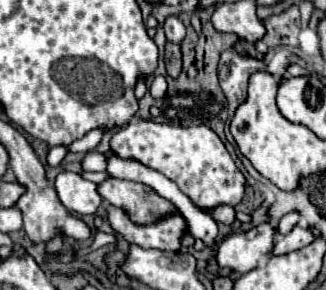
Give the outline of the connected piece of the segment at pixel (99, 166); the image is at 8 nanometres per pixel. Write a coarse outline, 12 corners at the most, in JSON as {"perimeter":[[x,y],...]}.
{"perimeter":[[88,152],[82,168],[106,170],[106,154]]}

